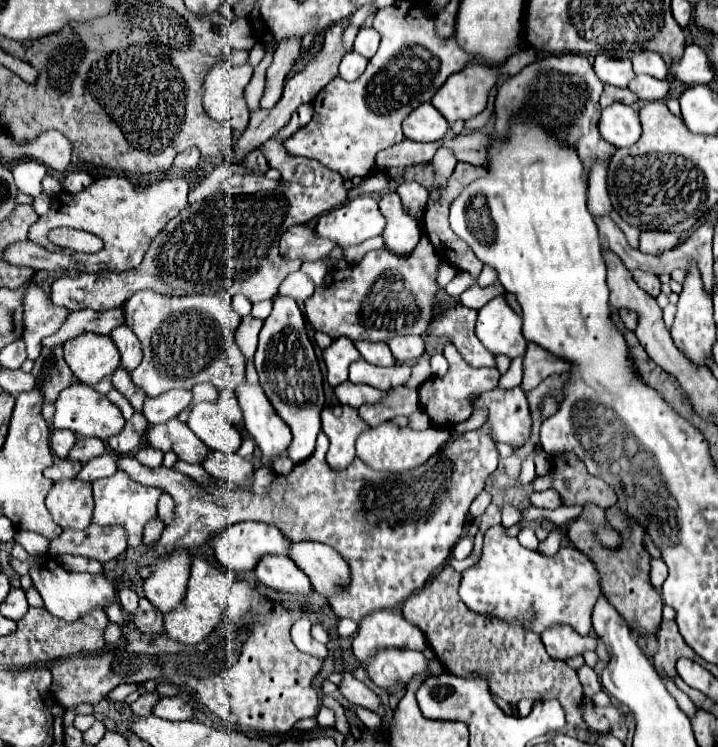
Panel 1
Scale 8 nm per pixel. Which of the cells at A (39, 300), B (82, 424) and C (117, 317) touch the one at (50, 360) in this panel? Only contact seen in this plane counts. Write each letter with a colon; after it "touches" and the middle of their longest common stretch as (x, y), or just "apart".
A: touches (39, 354)
B: touches (61, 390)
C: touches (52, 346)

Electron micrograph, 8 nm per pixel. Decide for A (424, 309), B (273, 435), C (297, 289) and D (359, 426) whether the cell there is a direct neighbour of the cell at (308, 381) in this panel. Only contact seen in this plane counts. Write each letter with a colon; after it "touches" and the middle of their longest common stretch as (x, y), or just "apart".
A: touches (303, 315)
B: touches (278, 416)
C: touches (290, 297)
D: touches (320, 419)

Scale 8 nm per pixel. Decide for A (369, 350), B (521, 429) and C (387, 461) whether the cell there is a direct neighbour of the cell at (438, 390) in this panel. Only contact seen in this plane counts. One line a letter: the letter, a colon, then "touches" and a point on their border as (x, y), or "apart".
A: apart
B: touches (479, 394)
C: touches (441, 426)

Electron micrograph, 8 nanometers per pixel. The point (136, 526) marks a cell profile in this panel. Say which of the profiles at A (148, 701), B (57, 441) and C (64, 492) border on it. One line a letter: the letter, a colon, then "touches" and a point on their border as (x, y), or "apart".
A: apart
B: apart
C: touches (93, 502)

